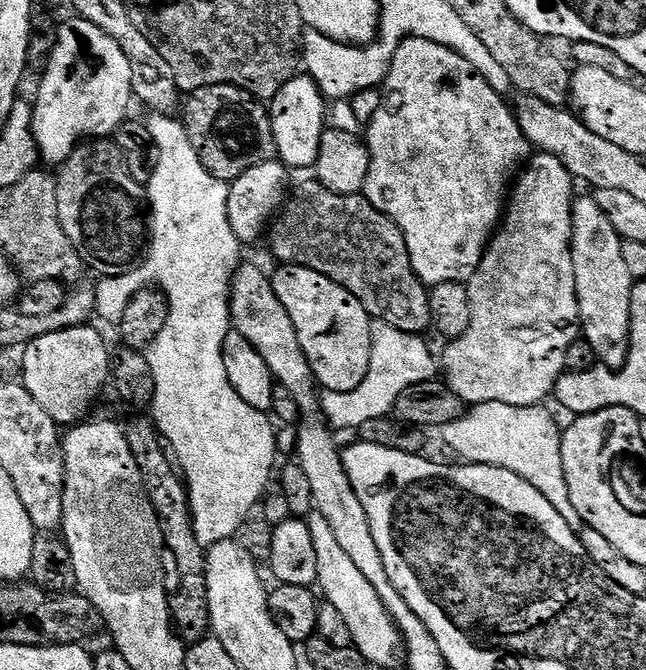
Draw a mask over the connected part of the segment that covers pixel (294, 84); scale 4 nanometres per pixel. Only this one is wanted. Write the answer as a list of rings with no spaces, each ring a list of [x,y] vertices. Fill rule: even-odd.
[[[298,74],[290,82],[286,82],[282,90],[278,90],[278,94],[270,102],[270,115],[276,154],[281,164],[292,170],[311,169],[315,165],[320,153],[320,139],[326,130],[324,115],[328,112],[327,106],[329,107],[324,93],[307,74]]]

